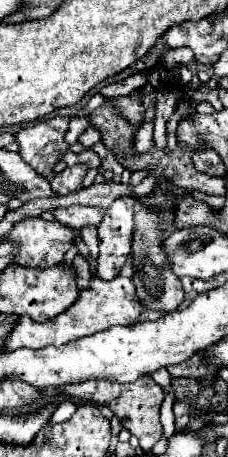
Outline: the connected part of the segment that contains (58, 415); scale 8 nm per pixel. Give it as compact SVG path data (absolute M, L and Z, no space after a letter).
M65 400L56 408L48 424L53 425L55 423L61 423L68 420L75 413L75 408L77 409L71 400Z

